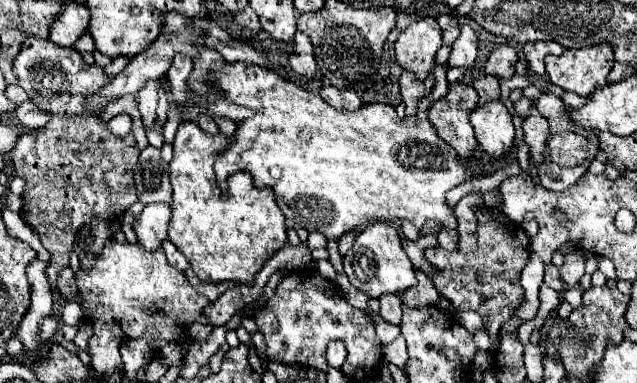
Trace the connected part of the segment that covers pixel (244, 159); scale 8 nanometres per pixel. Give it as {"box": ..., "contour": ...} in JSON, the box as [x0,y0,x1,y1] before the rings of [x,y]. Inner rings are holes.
{"box":[187,47,485,239],"contour":[[[201,47],[193,57],[193,71],[187,79],[189,91],[199,97],[219,97],[213,87],[223,91],[223,97],[235,105],[255,109],[255,115],[237,123],[233,143],[215,161],[217,185],[223,187],[227,177],[237,171],[247,171],[253,177],[257,189],[269,187],[275,201],[285,215],[285,219],[303,229],[319,231],[327,239],[339,239],[349,229],[359,229],[369,221],[389,221],[395,227],[403,219],[411,221],[417,229],[425,227],[429,221],[439,221],[441,229],[453,229],[453,211],[445,205],[445,191],[461,185],[469,179],[483,177],[485,173],[469,167],[469,161],[457,157],[455,149],[439,141],[437,131],[429,123],[427,97],[421,99],[417,113],[413,117],[399,119],[397,111],[385,103],[363,105],[357,111],[337,111],[327,105],[319,93],[311,93],[281,75],[263,69],[259,65],[249,65],[247,61],[223,63],[223,57],[212,49]]]}

